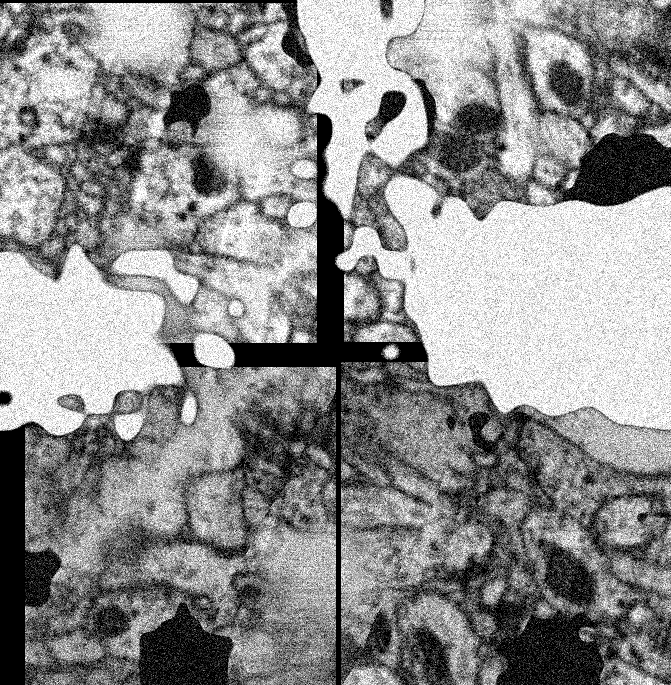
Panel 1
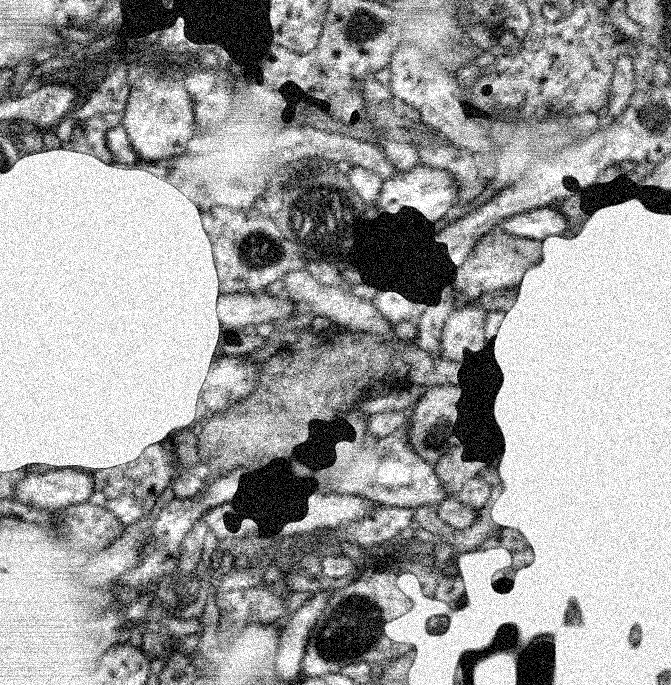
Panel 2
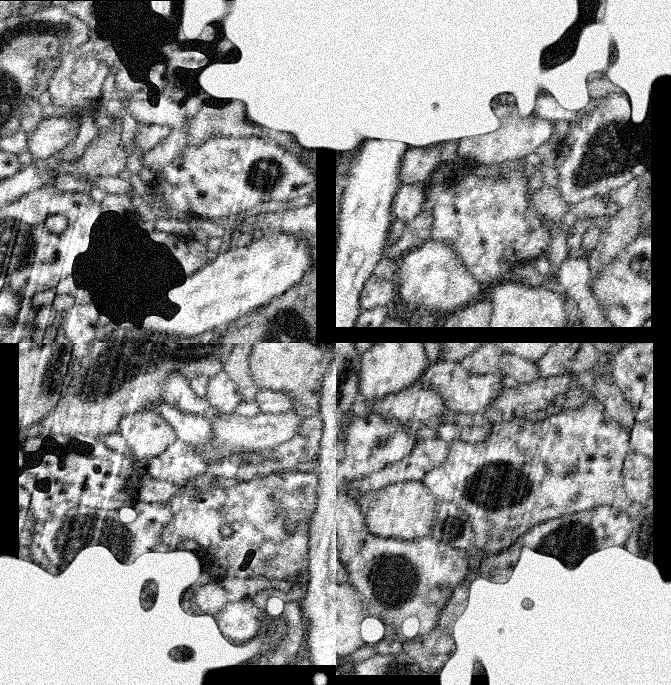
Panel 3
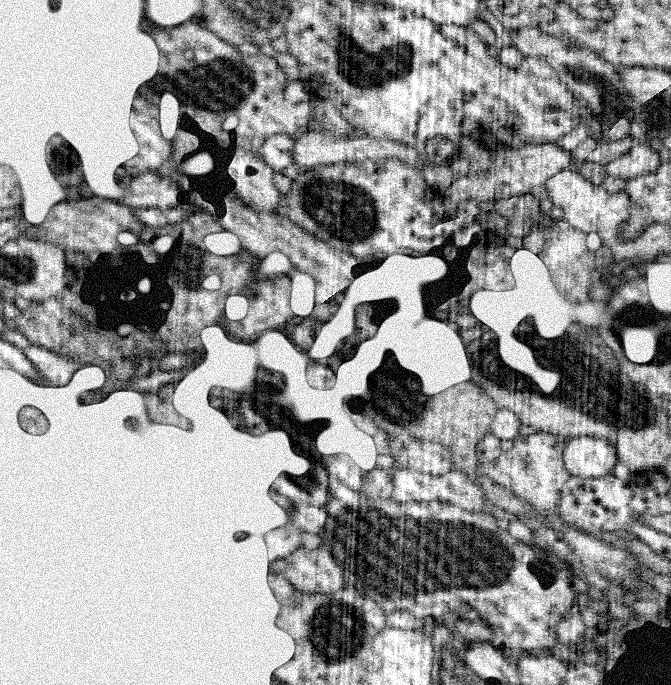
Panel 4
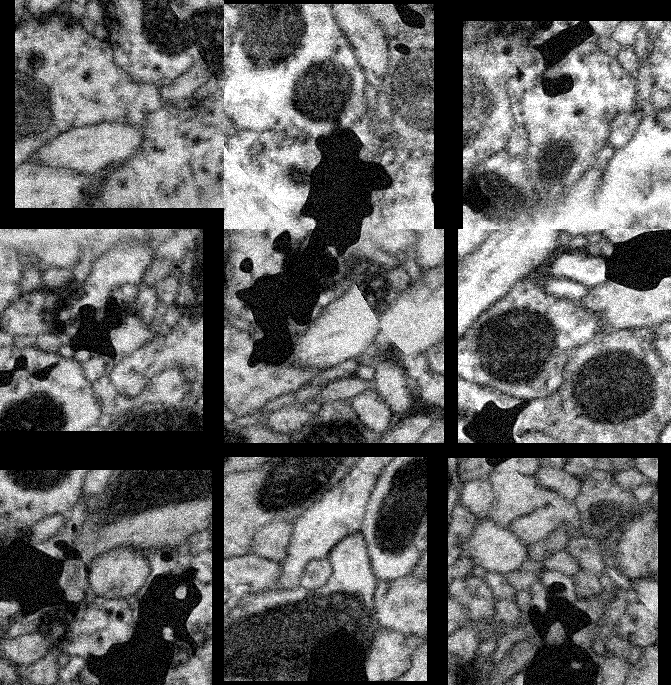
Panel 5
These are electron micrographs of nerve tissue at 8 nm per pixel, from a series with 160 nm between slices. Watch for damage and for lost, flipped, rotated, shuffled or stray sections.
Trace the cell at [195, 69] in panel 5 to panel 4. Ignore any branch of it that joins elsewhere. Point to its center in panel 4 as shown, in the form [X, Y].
[661, 107]

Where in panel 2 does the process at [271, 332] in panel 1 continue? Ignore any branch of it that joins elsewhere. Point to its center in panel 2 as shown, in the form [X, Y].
[656, 122]

